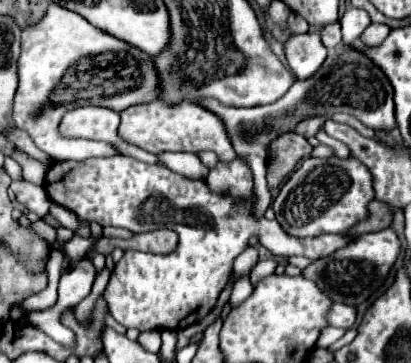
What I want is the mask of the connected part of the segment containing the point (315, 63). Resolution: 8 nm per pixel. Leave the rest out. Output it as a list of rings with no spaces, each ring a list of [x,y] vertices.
[[[292,34],[284,44],[284,54],[298,80],[310,78],[326,60],[326,48],[318,34]]]

